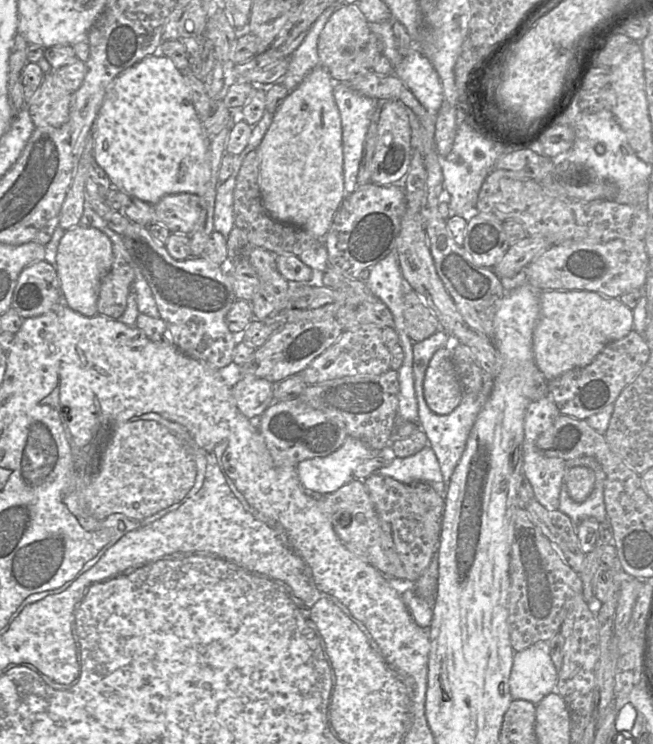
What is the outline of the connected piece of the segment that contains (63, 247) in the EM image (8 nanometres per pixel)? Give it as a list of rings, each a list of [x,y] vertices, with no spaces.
[[[78,225],[66,230],[59,242],[56,256],[56,272],[61,286],[62,301],[83,316],[97,315],[100,286],[111,269],[113,258],[110,239],[97,228]]]

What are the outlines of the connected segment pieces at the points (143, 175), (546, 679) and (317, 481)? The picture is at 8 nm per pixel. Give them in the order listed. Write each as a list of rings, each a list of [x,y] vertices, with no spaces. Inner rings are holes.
[[[161,53],[145,57],[114,79],[106,91],[91,135],[94,159],[115,189],[150,205],[169,194],[203,196],[210,178],[209,138],[192,104],[182,72]]]
[[[548,641],[515,652],[509,677],[512,700],[526,700],[537,705],[555,691],[558,673],[550,657]]]
[[[347,436],[336,451],[325,457],[303,460],[296,471],[306,491],[323,496],[347,484],[361,463],[378,454],[359,439]]]

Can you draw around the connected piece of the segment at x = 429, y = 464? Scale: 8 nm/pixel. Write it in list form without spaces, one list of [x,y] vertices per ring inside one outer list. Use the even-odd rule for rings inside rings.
[[[430,445],[409,457],[392,457],[387,465],[372,474],[392,477],[407,485],[425,483],[445,498],[443,475],[438,459]]]

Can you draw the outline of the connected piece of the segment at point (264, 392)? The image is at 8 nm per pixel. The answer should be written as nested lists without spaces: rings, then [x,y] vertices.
[[[242,375],[233,385],[232,395],[238,410],[247,418],[259,417],[273,403],[274,384],[254,375]]]

